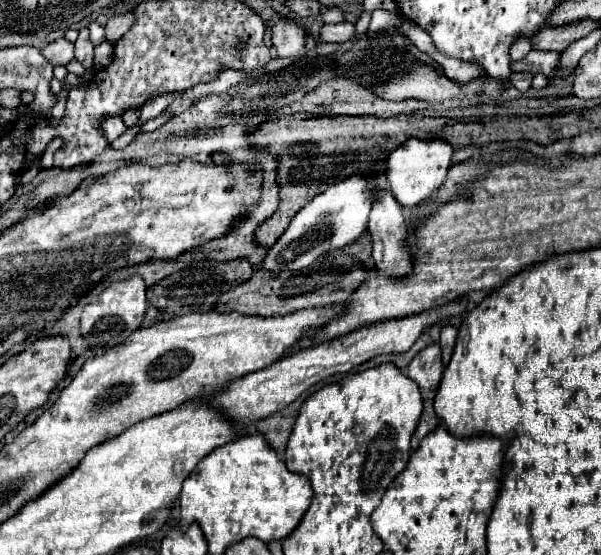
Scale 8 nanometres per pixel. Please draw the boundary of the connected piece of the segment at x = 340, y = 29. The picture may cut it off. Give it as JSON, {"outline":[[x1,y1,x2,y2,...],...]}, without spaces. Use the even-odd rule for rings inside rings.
{"outline":[[341,22,341,24,325,24,321,28,319,38,325,42,347,42,355,36,355,26,351,22]]}

